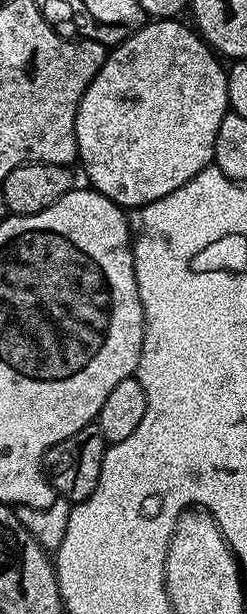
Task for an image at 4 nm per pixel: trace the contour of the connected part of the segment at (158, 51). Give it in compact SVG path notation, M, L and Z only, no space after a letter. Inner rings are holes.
M162 18L149 20L141 25L127 40L117 43L106 53L105 63L99 68L95 80L83 92L83 100L79 100L77 119L75 120L75 136L77 137L77 157L79 166L85 169L89 177L88 185L99 191L103 196L110 198L114 204L122 208L136 208L146 206L163 196L167 192L175 192L183 184L191 181L200 170L213 162L215 152L215 136L219 136L219 124L223 124L223 116L230 113L229 104L229 75L222 59L205 43L205 39L197 33L192 25L184 26L181 20Z

